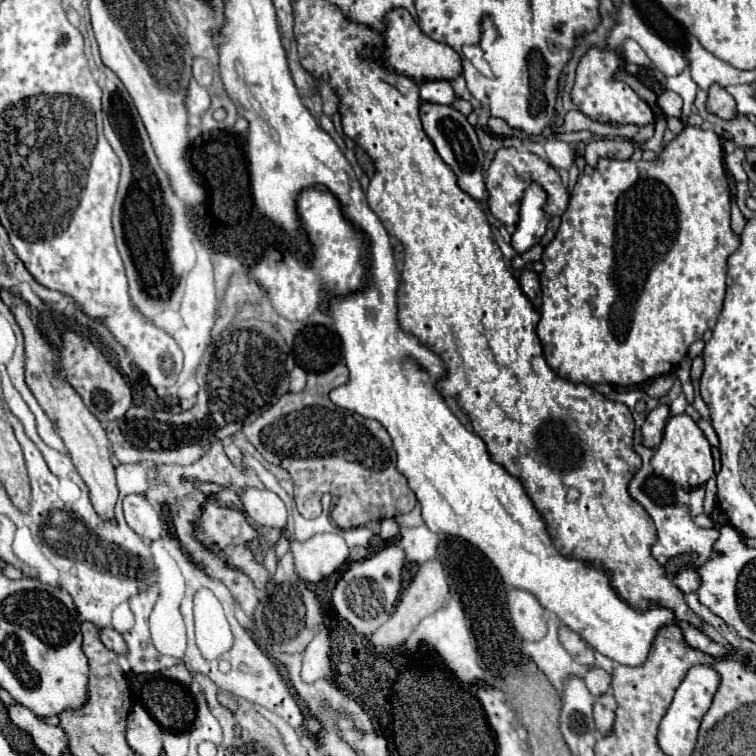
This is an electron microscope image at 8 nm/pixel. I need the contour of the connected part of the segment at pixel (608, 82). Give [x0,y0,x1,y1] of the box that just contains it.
[572,47,654,127]

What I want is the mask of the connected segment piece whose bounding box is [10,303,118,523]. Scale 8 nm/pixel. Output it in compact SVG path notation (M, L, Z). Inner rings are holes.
M14 303L10 307L22 333L24 333L24 349L26 349L26 383L32 389L34 397L38 399L40 407L48 415L48 419L54 425L54 431L58 437L64 441L74 467L78 469L80 477L84 479L88 491L90 491L90 501L96 513L110 523L116 523L114 519L114 505L118 499L118 487L116 487L116 475L114 467L110 463L110 451L108 451L108 437L106 431L100 427L96 415L90 413L90 409L82 403L80 395L70 387L70 383L60 375L58 371L58 357L54 347L42 337L42 333L36 329L34 321L30 319L30 311L24 303Z

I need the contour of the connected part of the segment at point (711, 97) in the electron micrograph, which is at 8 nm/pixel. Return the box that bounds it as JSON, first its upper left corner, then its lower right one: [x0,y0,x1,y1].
[708,83,736,119]

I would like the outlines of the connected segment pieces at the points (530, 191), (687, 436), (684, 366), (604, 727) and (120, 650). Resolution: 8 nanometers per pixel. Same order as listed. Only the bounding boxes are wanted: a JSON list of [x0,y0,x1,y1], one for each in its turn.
[[512,183,546,253],[650,413,714,489],[678,359,694,403],[594,693,616,737],[100,629,128,655]]

